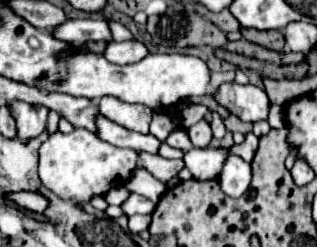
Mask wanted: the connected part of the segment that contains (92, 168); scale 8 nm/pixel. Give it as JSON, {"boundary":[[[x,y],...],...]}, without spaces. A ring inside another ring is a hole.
{"boundary":[[[75,129],[69,135],[55,131],[39,149],[39,177],[41,183],[61,199],[87,203],[93,197],[105,197],[113,187],[123,185],[137,167],[137,157],[139,155],[133,149],[107,145],[87,129]]]}

